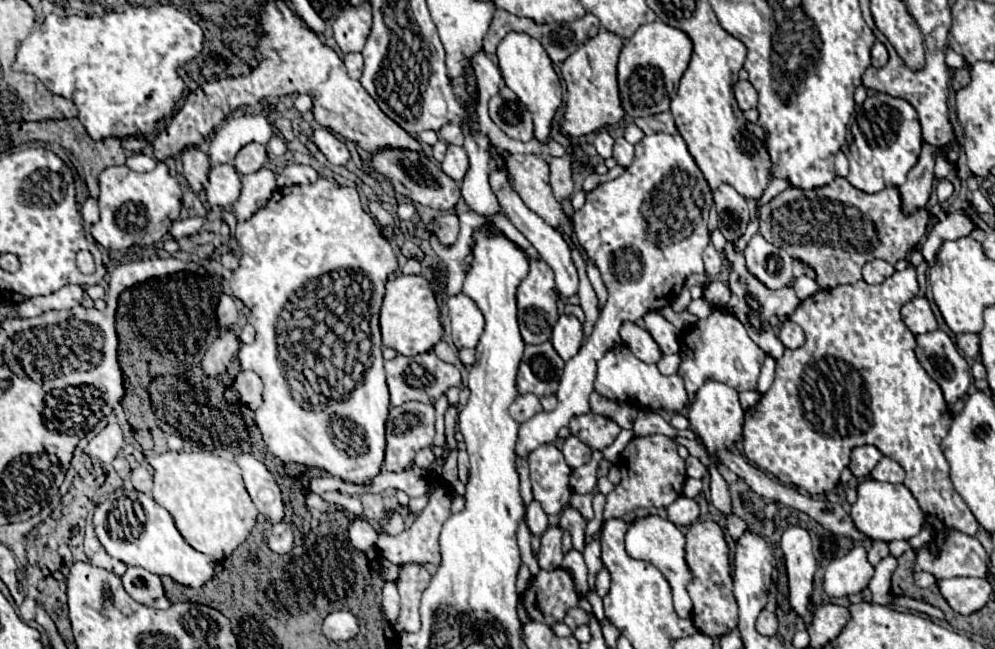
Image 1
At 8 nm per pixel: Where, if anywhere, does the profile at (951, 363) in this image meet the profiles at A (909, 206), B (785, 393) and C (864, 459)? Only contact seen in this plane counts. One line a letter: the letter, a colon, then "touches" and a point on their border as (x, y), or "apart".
A: apart
B: touches (929, 374)
C: apart

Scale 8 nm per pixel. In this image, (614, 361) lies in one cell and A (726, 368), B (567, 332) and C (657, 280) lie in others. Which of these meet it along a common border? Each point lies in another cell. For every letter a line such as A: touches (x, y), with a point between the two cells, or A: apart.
A: touches (684, 385)
B: apart
C: touches (598, 360)

